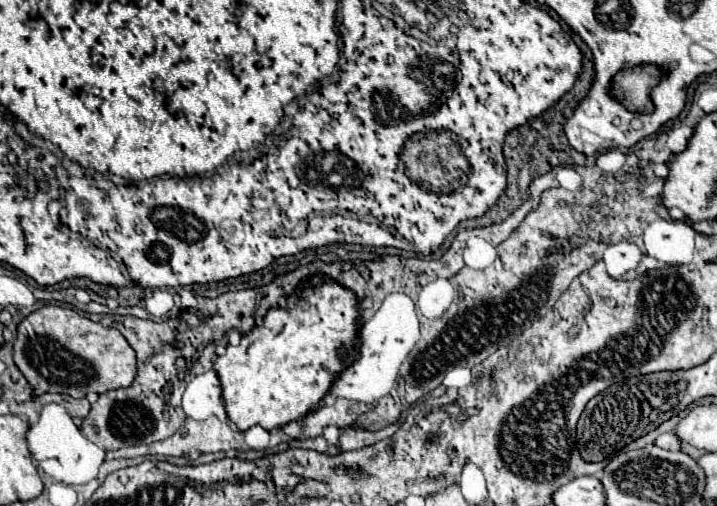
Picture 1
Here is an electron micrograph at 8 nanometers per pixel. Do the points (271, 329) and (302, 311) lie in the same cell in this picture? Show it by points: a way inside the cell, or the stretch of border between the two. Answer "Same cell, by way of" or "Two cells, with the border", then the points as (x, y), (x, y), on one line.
Same cell, by way of (277, 324)

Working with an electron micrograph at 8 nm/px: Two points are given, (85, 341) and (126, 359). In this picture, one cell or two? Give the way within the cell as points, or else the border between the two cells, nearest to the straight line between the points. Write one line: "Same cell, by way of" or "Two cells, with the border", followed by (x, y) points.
Same cell, by way of (101, 360)

